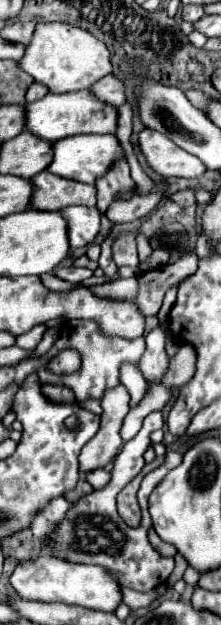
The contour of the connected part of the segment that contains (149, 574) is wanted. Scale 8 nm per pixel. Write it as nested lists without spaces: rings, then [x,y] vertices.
[[[154,411],[144,419],[144,425],[138,431],[138,435],[134,439],[130,439],[128,443],[124,443],[120,453],[116,455],[114,467],[110,471],[112,477],[110,477],[108,485],[104,485],[102,489],[92,491],[90,495],[84,495],[82,499],[78,499],[70,507],[70,511],[64,515],[64,519],[56,525],[54,533],[50,535],[50,541],[44,545],[44,551],[48,555],[66,559],[70,563],[92,563],[92,565],[108,567],[110,571],[116,571],[122,577],[124,587],[130,587],[134,591],[152,591],[160,583],[166,583],[166,579],[170,577],[170,573],[174,569],[174,559],[172,557],[162,557],[148,541],[146,533],[152,525],[152,519],[150,519],[150,513],[148,513],[148,497],[154,491],[154,487],[162,481],[162,477],[182,461],[182,455],[168,451],[166,453],[166,463],[160,469],[144,475],[140,491],[138,491],[140,509],[142,509],[142,523],[136,529],[128,527],[116,511],[118,493],[144,467],[144,457],[142,455],[150,447],[150,433],[156,431],[156,429],[162,429],[162,427],[164,427],[164,419],[162,419],[160,411]]]

